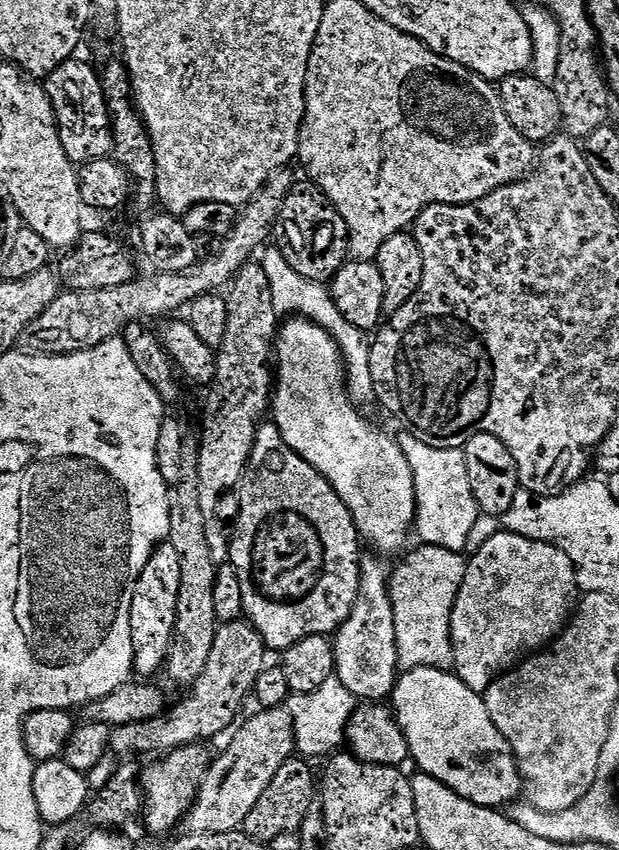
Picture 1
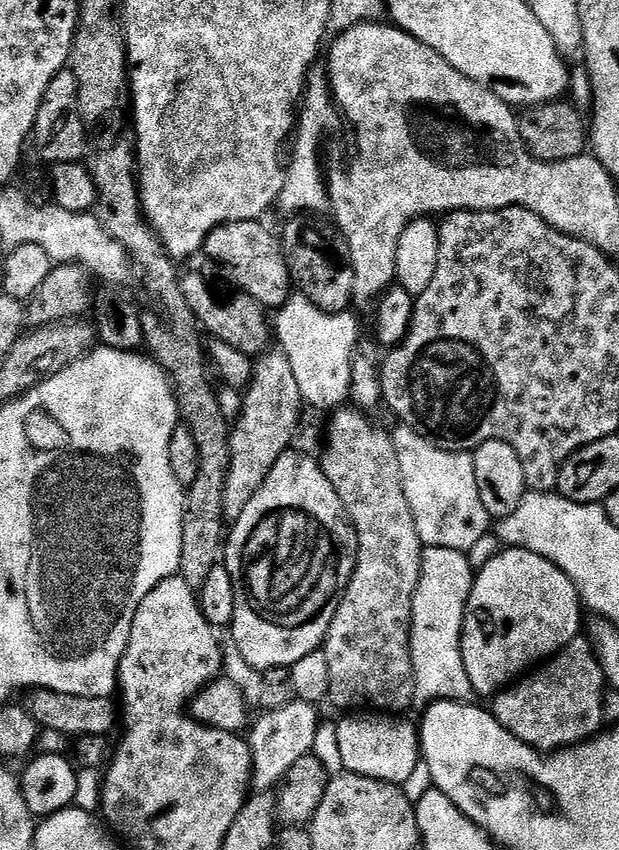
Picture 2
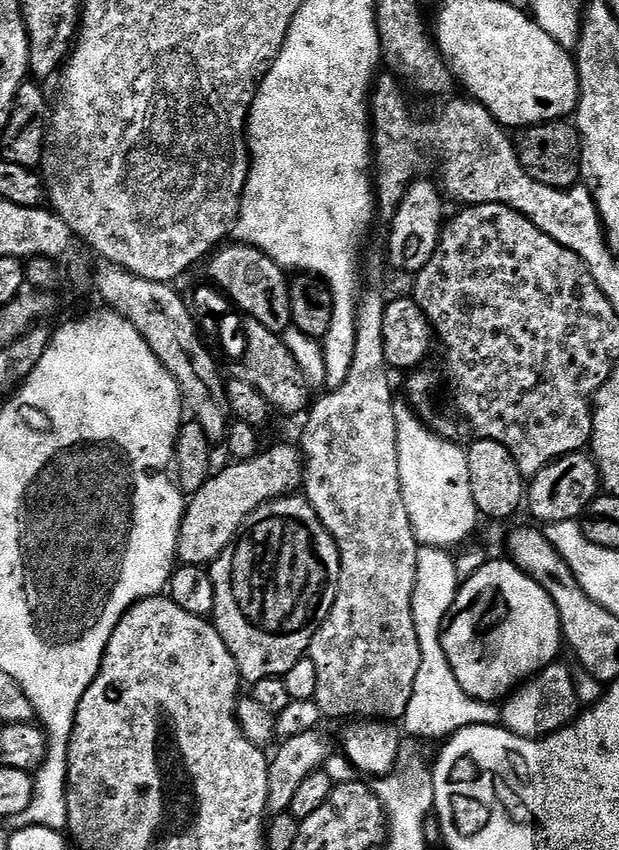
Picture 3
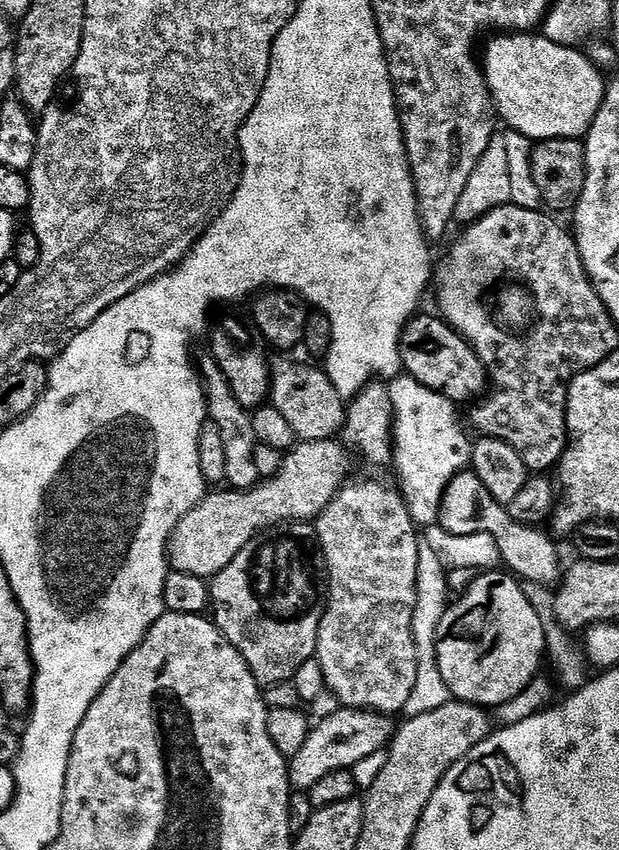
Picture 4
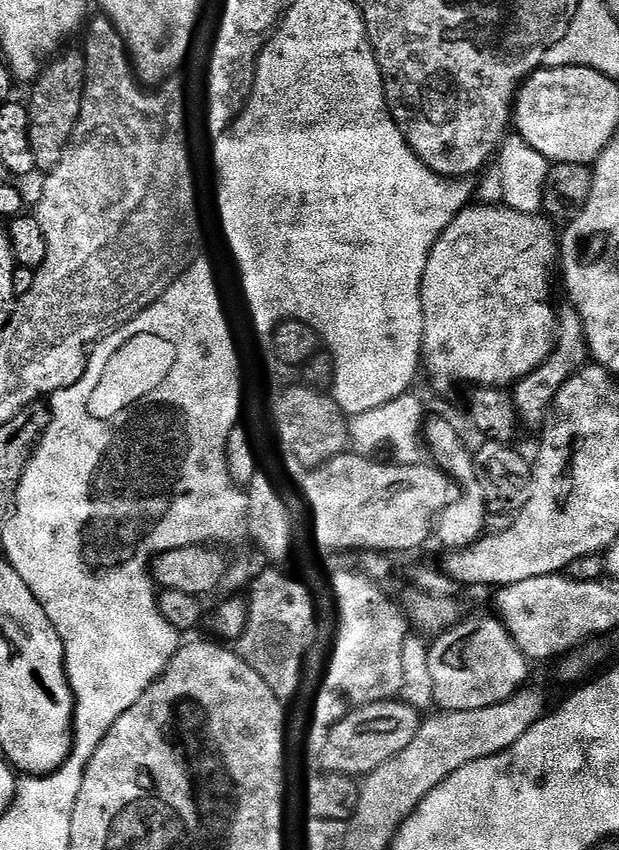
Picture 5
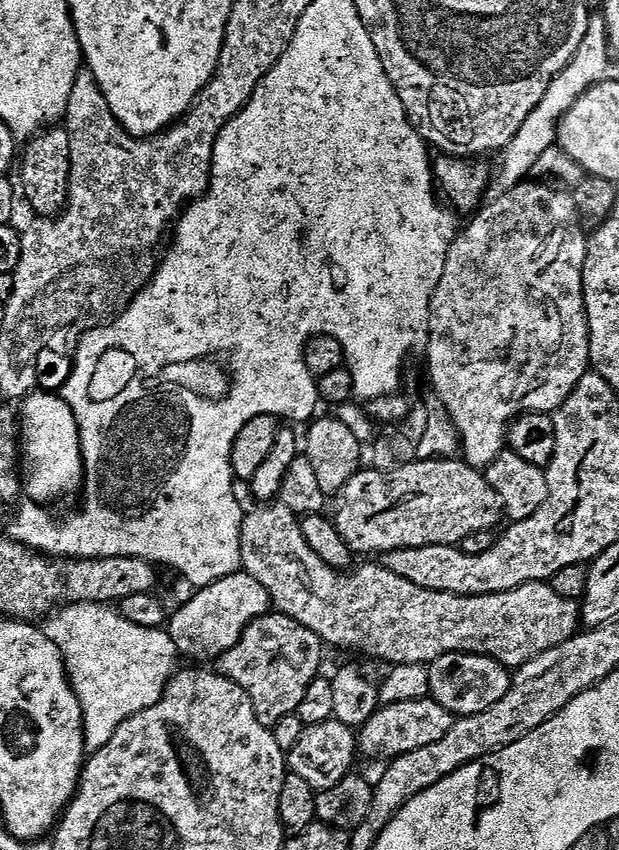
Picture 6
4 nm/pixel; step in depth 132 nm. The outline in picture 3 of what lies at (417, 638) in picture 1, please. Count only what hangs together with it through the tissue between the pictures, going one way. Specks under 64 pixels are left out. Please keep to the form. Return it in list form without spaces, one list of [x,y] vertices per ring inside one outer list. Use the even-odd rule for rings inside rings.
[[[422,546],[416,567],[412,613],[415,616],[415,629],[418,630],[422,662],[419,663],[414,694],[402,726],[405,731],[415,730],[420,737],[428,740],[447,739],[458,729],[468,728],[470,725],[499,727],[503,723],[503,711],[497,703],[478,700],[466,694],[445,654],[443,629],[455,609],[457,594],[462,585],[462,576],[459,576],[456,562],[451,556],[453,555],[445,549]]]

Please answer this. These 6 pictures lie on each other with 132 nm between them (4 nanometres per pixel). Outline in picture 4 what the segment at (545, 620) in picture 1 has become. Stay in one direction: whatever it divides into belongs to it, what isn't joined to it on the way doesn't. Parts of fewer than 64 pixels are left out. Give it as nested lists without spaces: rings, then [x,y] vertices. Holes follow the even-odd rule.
[[[504,570],[485,571],[483,574],[477,575],[476,581],[469,586],[464,592],[464,597],[460,601],[453,603],[451,607],[447,609],[441,624],[438,626],[436,634],[436,652],[437,652],[437,664],[438,670],[441,671],[442,678],[445,679],[446,686],[449,687],[451,695],[455,697],[457,701],[465,704],[474,704],[477,706],[497,706],[502,703],[508,703],[516,695],[522,695],[527,686],[533,679],[538,676],[541,671],[540,663],[546,660],[544,630],[541,618],[539,618],[537,611],[533,606],[530,606],[530,601],[526,599],[524,589],[521,583],[517,580],[517,577],[509,574]]]

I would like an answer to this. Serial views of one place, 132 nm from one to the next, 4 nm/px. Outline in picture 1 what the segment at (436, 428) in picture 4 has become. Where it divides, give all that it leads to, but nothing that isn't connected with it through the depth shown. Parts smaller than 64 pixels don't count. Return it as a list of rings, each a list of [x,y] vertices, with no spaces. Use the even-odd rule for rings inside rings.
[[[415,434],[401,435],[399,437],[400,448],[406,454],[410,462],[410,470],[414,474],[416,486],[416,522],[415,533],[421,536],[425,545],[445,547],[459,553],[465,551],[468,539],[476,528],[476,523],[482,520],[482,513],[474,496],[474,490],[470,484],[470,474],[466,468],[466,458],[459,448],[439,448],[433,444],[427,444]]]

